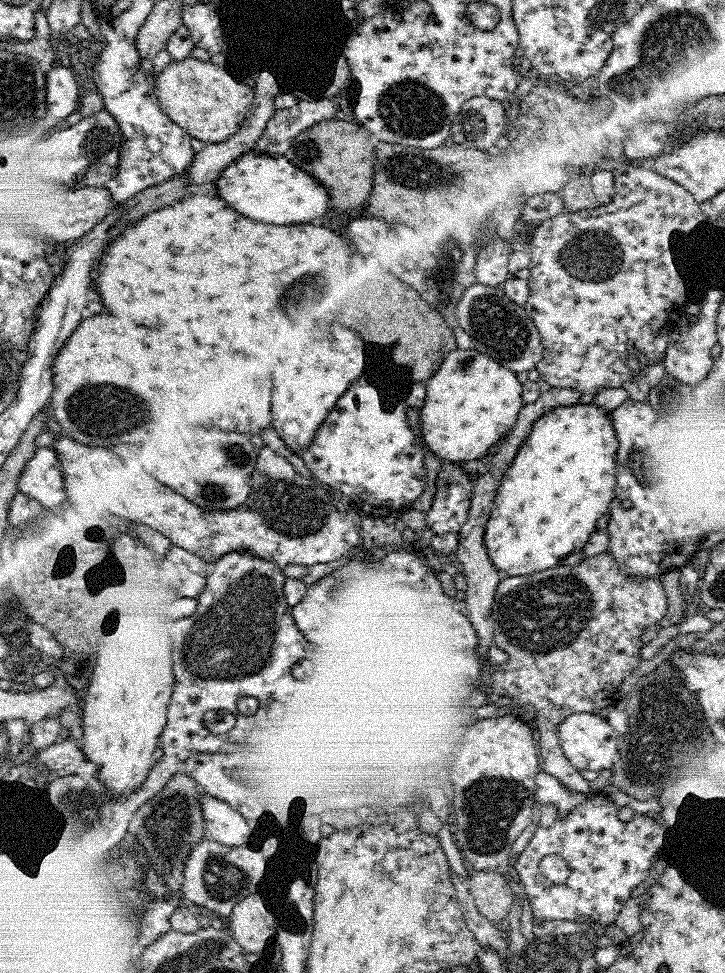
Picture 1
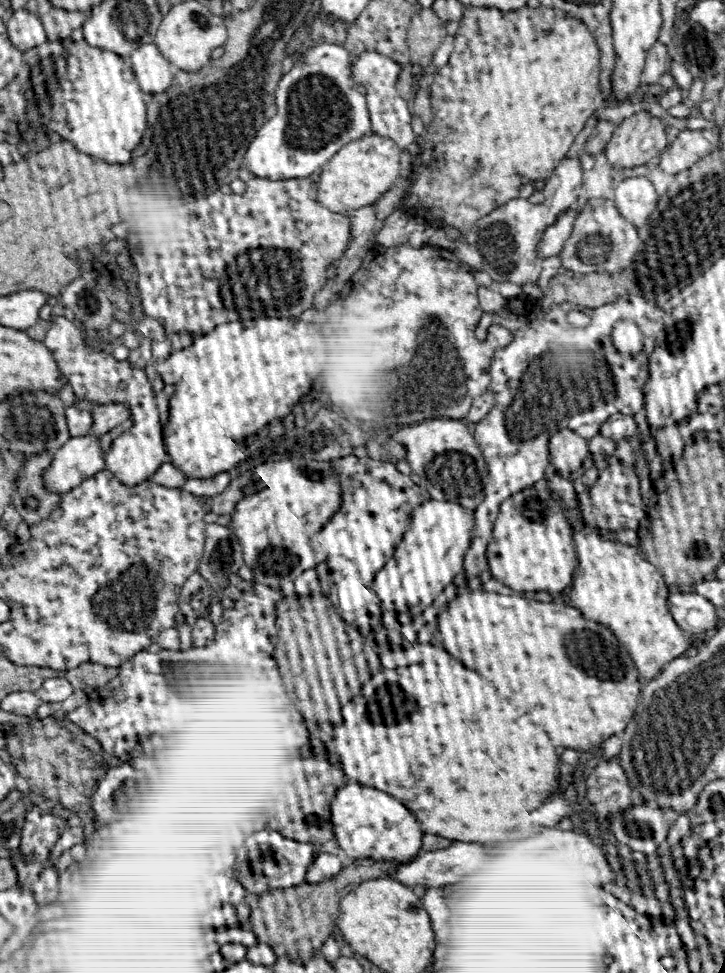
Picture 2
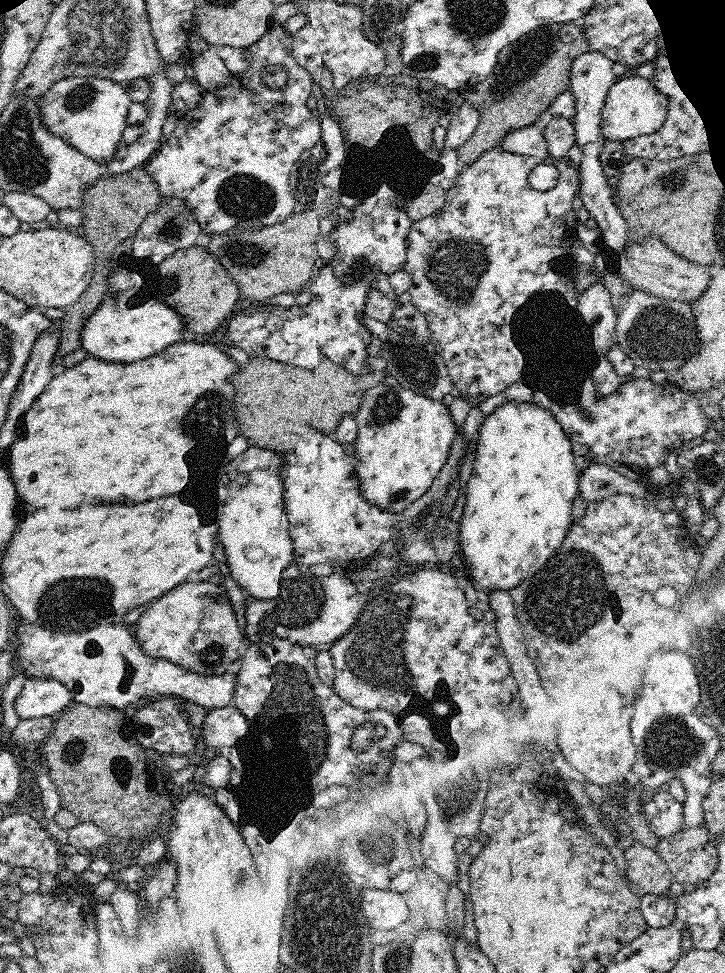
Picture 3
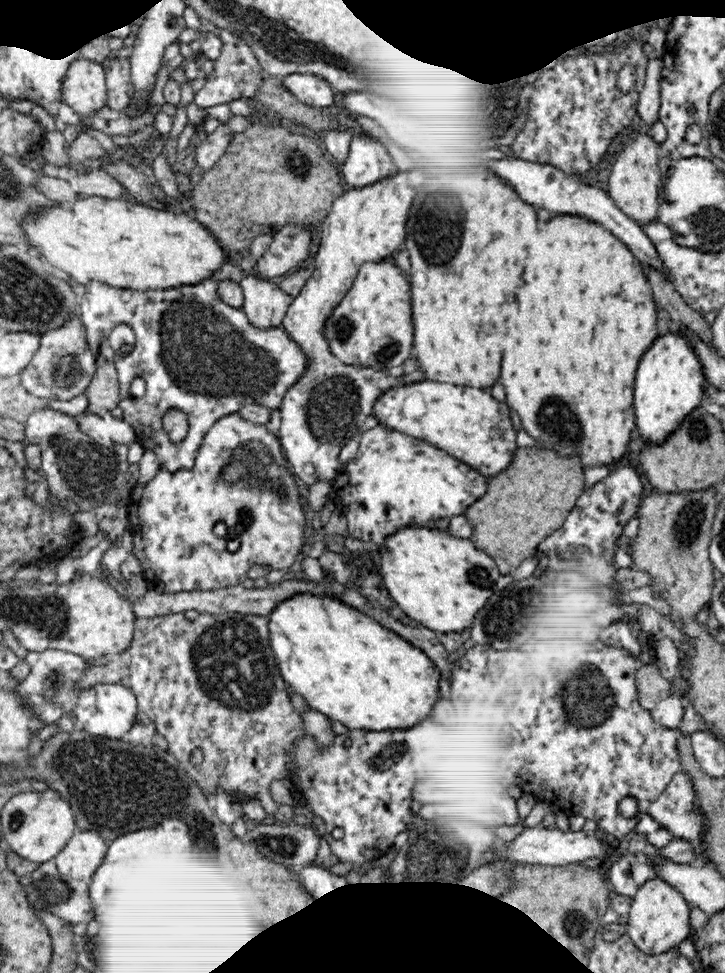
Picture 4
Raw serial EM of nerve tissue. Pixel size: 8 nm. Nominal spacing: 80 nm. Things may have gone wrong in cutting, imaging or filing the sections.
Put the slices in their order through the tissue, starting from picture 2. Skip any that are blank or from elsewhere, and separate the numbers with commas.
2, 3, 4, 1

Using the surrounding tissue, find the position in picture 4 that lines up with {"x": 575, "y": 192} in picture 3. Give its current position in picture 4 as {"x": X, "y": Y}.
{"x": 602, "y": 828}

